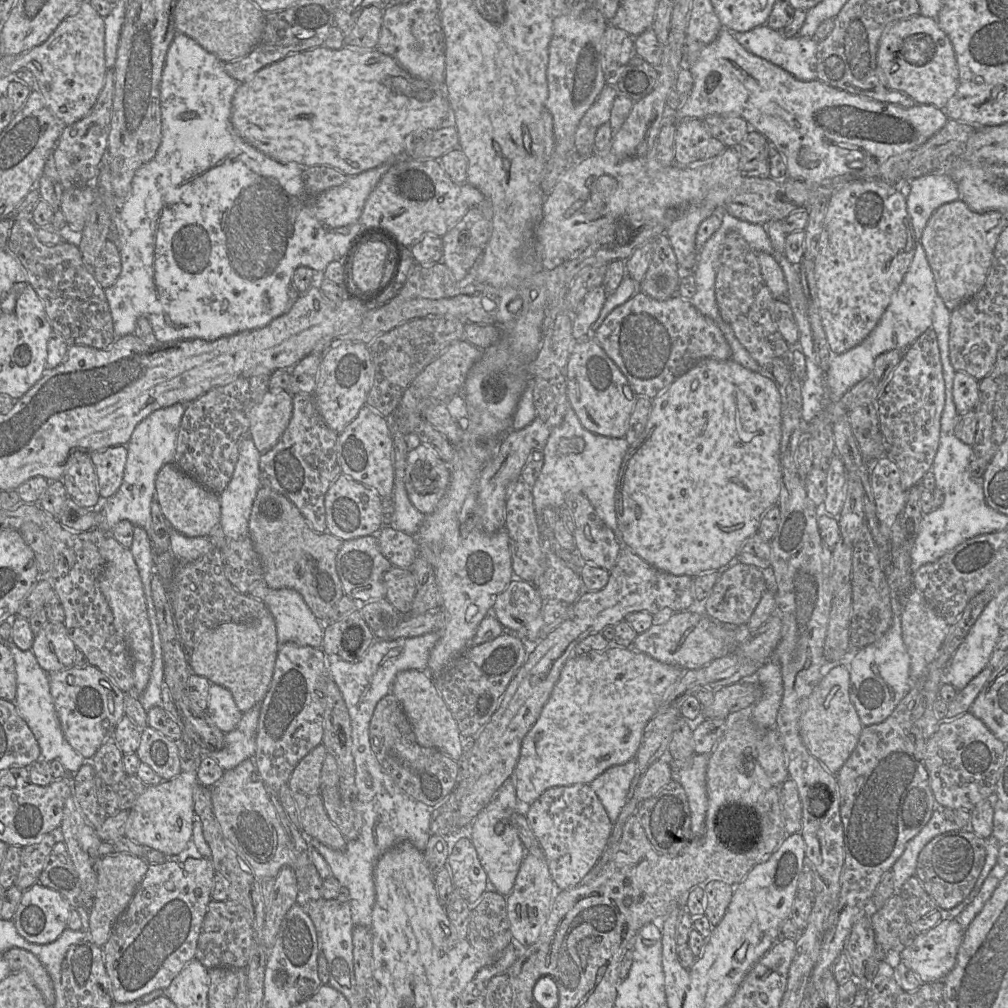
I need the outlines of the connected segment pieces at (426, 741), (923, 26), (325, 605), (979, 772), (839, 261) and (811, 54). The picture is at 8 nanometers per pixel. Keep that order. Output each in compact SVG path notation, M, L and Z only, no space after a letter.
M404 670L397 674L392 694L400 702L412 724L416 740L423 747L435 748L455 761L459 761L470 739L463 739L457 722L443 700L428 671Z
M920 14L896 21L884 29L878 45L877 65L881 81L886 87L905 93L919 105L933 105L943 110L959 85L956 55L949 38L939 27L936 19Z
M265 486L259 488L253 502L249 536L260 557L267 587L296 590L322 624L330 623L332 608L344 596L336 566L337 553L344 541L329 532L313 530L287 497Z
M970 711L940 723L927 740L924 764L929 775L930 787L939 807L972 811L980 802L993 798L1006 745Z
M847 180L827 204L814 274L819 314L833 355L852 349L872 332L912 263L914 231L899 186Z
M768 25L758 26L747 32L732 32L736 40L752 54L763 58L792 74L802 81L817 79L816 50L818 40L814 37L794 36L786 37L779 30L774 30Z

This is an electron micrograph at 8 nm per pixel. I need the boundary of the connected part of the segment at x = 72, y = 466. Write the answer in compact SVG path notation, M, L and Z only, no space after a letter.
M90 453L75 454L62 476L68 497L83 508L94 507L100 497L97 475Z

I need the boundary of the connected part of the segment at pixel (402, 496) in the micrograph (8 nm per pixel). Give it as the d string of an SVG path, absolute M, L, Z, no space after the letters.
M395 479L393 497L395 503L393 526L415 536L425 519L425 515L418 511L410 501L403 480Z

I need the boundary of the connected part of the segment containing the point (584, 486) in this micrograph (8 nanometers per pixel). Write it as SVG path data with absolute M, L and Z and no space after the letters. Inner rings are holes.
M570 407L566 413L564 420L560 425L554 427L550 436L543 448L544 454L544 463L541 468L541 471L531 488L531 494L533 498L534 509L537 515L537 524L542 535L543 541L550 533L550 530L547 530L543 519L542 519L542 510L547 507L561 508L565 506L565 496L568 492L579 492L587 497L590 503L593 505L596 513L599 518L613 531L616 541L621 546L625 545L622 537L622 533L618 527L616 509L615 509L615 494L618 482L618 476L620 472L621 465L623 463L624 457L629 449L630 444L627 440L623 438L610 438L602 435L598 435L586 430L580 420L578 419L574 410ZM580 437L584 440L585 448L579 454L568 454L568 455L558 455L557 446L562 439Z

